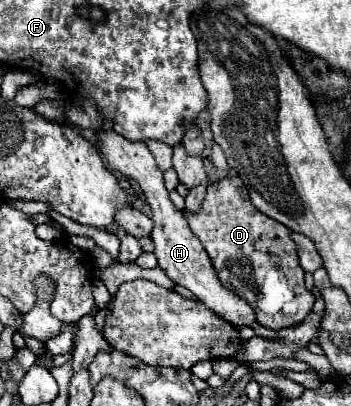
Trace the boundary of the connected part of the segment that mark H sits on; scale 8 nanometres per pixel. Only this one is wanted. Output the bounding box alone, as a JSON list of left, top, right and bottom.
[97,130,255,326]

